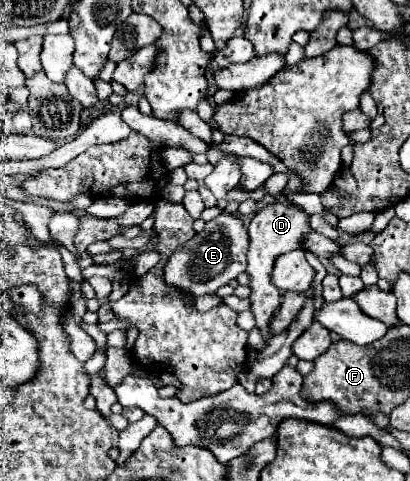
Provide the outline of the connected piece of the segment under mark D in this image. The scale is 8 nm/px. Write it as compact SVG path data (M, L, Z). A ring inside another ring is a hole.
M275 195L275 201L265 205L259 213L255 213L253 221L249 223L249 237L251 237L251 245L249 245L249 253L247 253L247 273L251 277L249 287L253 289L251 299L251 311L255 315L257 327L261 329L263 337L267 339L269 335L269 319L275 315L275 311L281 305L281 291L277 287L273 287L271 283L271 269L273 269L273 261L275 257L299 249L301 247L301 239L305 239L305 235L311 231L309 227L309 215L305 213L303 207L295 205L293 201L289 201L287 195Z

